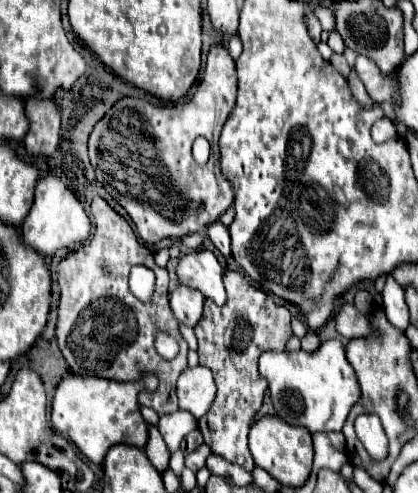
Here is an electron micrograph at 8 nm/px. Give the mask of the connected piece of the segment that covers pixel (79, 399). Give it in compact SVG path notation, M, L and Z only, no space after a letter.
M68 374L56 388L52 402L52 424L58 432L68 434L70 442L92 462L102 464L106 450L114 444L130 444L144 448L148 442L148 424L140 414L138 392L144 388L156 388L156 374L142 374L134 382L116 382L106 378L84 378Z

